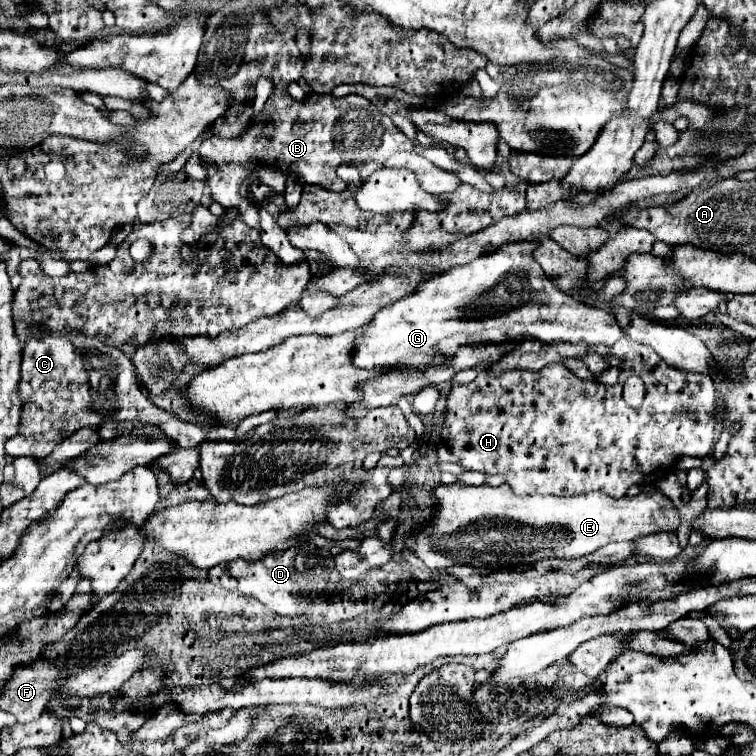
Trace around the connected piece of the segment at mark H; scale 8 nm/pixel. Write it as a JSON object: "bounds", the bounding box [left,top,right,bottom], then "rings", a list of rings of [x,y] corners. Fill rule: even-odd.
{"bounds":[443,338,721,498],"rings":[[[621,338],[611,352],[623,360],[619,370],[625,378],[637,374],[645,382],[647,394],[641,408],[631,408],[623,402],[621,382],[609,386],[595,380],[581,380],[563,364],[549,364],[537,372],[515,370],[503,376],[481,372],[467,384],[467,424],[443,424],[443,444],[459,458],[465,470],[501,476],[517,496],[603,492],[611,498],[621,498],[631,486],[655,484],[665,478],[683,456],[705,458],[715,444],[715,416],[721,406],[713,380],[701,374],[679,372],[665,362],[651,366],[641,354],[627,352],[625,342],[627,340]]]}

